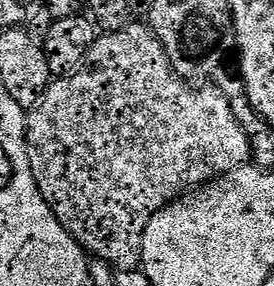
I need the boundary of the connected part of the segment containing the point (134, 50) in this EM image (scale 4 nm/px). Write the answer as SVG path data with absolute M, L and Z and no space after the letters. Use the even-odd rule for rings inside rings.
M128 24L119 30L100 33L89 48L88 54L84 56L82 65L74 73L56 77L50 83L47 91L43 93L43 98L39 103L30 107L27 116L27 151L31 161L31 171L39 185L41 196L47 201L49 208L57 216L57 220L79 241L80 247L88 255L115 268L118 266L134 267L137 255L141 250L141 223L144 220L150 218L155 211L163 209L167 203L175 201L176 198L182 198L184 194L208 182L215 181L222 174L240 169L252 161L253 142L247 139L250 138L248 131L244 130L241 123L233 116L230 100L210 84L204 85L202 88L204 90L195 90L199 88L184 82L175 73L161 40L155 35L150 25Z

